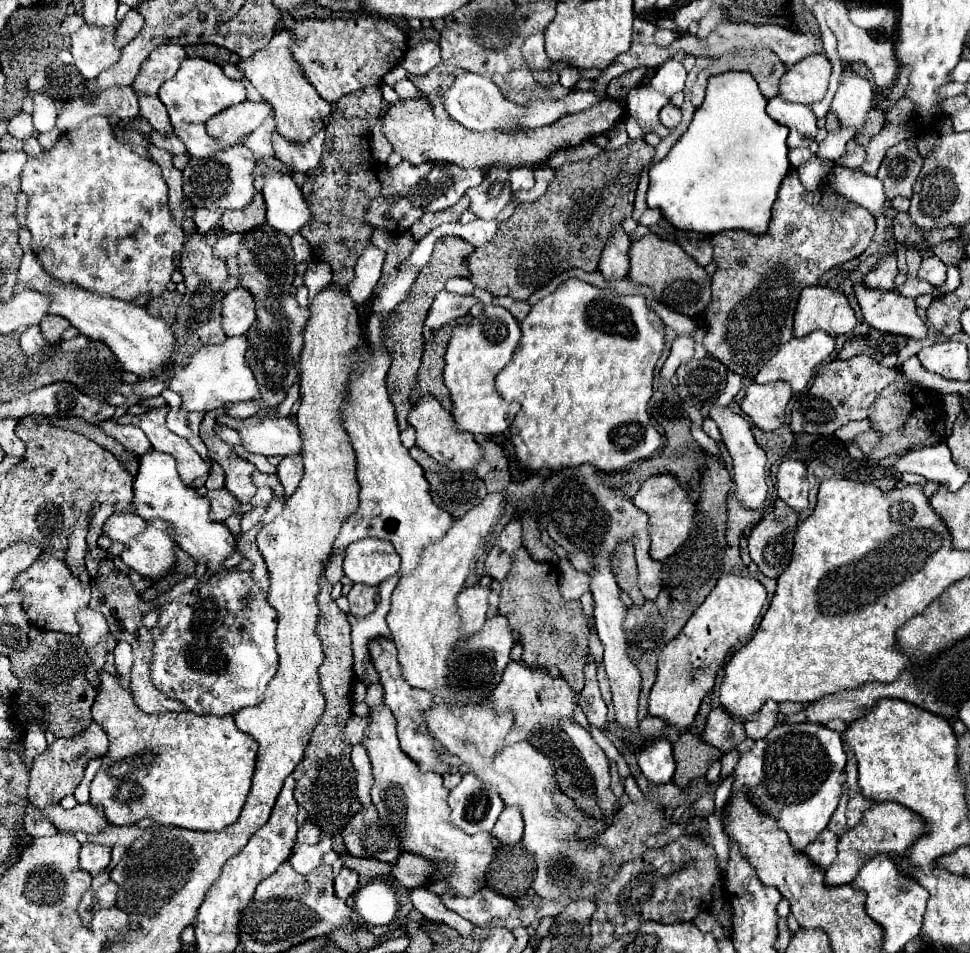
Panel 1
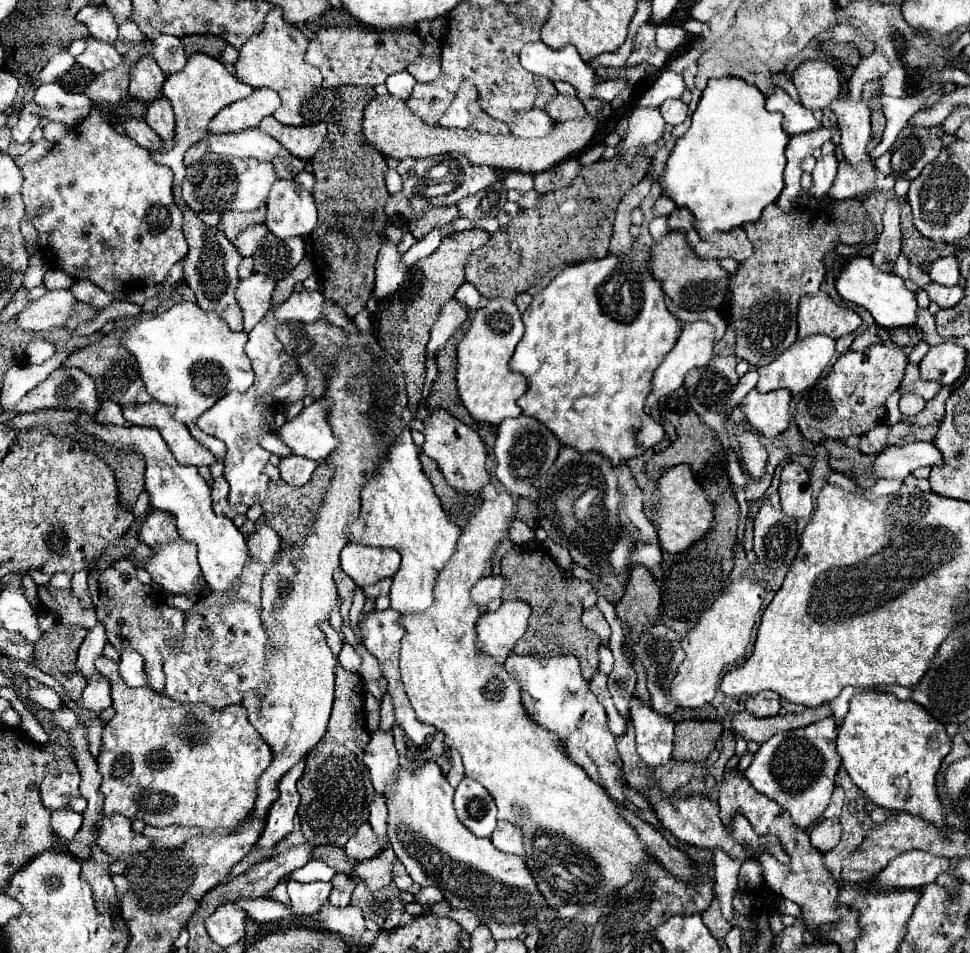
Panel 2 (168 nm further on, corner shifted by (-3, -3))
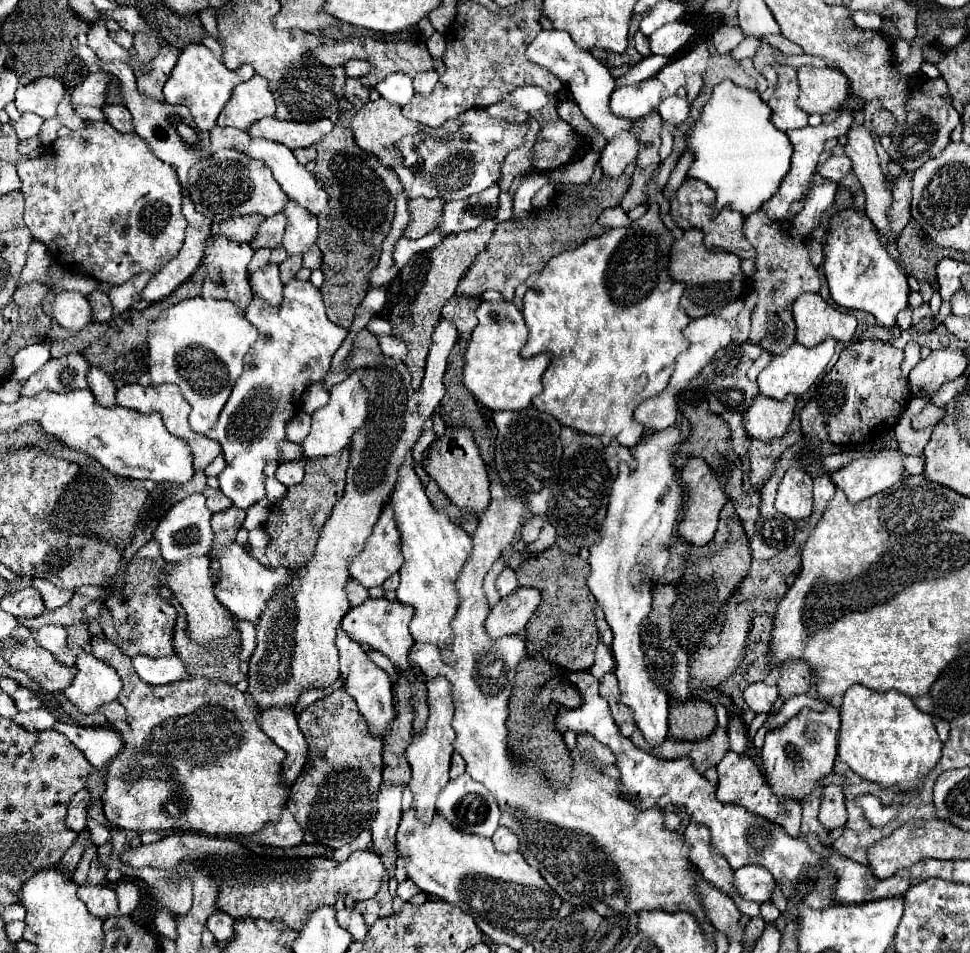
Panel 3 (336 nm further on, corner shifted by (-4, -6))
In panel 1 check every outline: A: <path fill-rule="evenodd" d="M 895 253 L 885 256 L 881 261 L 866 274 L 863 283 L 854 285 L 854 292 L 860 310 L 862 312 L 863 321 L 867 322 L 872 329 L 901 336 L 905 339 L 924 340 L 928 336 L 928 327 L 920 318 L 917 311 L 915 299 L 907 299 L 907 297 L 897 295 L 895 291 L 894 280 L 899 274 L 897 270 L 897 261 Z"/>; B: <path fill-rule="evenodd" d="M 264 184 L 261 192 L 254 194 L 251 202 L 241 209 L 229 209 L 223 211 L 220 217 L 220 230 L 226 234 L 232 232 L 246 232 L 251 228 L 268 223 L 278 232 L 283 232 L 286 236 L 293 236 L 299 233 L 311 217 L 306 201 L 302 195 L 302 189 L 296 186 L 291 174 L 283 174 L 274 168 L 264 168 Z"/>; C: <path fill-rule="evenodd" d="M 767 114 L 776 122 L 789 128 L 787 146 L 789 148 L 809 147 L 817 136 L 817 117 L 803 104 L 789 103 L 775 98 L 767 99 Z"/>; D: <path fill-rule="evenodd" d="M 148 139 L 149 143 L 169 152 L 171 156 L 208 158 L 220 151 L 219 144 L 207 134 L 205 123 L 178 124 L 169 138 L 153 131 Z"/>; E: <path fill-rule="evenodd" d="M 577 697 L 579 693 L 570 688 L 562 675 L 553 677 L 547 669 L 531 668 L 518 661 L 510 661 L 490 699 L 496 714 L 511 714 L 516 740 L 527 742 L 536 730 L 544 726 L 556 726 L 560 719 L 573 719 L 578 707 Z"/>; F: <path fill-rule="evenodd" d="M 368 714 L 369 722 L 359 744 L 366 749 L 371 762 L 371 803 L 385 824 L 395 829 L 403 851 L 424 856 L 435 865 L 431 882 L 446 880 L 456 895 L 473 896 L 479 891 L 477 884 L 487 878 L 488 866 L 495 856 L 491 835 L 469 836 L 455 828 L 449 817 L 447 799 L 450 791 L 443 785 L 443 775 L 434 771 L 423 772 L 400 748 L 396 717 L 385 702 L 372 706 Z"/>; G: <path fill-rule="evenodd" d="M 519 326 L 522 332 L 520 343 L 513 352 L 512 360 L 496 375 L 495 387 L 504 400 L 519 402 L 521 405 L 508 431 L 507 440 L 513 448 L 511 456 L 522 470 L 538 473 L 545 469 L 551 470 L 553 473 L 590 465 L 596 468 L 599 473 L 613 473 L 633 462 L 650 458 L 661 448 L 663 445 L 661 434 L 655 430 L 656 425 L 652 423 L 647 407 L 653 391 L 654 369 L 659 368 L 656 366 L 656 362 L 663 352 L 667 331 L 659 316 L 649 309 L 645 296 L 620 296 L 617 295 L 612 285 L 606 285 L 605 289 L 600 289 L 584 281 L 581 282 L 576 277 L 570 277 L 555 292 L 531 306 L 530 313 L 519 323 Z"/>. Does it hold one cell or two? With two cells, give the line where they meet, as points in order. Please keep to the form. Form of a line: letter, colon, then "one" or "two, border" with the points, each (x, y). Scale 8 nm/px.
A: two, border (863, 283), (874, 289), (894, 290)
B: two, border (261, 192), (265, 207), (267, 222)
C: one
D: two, border (175, 133), (183, 143), (189, 156)
E: one
F: one
G: one

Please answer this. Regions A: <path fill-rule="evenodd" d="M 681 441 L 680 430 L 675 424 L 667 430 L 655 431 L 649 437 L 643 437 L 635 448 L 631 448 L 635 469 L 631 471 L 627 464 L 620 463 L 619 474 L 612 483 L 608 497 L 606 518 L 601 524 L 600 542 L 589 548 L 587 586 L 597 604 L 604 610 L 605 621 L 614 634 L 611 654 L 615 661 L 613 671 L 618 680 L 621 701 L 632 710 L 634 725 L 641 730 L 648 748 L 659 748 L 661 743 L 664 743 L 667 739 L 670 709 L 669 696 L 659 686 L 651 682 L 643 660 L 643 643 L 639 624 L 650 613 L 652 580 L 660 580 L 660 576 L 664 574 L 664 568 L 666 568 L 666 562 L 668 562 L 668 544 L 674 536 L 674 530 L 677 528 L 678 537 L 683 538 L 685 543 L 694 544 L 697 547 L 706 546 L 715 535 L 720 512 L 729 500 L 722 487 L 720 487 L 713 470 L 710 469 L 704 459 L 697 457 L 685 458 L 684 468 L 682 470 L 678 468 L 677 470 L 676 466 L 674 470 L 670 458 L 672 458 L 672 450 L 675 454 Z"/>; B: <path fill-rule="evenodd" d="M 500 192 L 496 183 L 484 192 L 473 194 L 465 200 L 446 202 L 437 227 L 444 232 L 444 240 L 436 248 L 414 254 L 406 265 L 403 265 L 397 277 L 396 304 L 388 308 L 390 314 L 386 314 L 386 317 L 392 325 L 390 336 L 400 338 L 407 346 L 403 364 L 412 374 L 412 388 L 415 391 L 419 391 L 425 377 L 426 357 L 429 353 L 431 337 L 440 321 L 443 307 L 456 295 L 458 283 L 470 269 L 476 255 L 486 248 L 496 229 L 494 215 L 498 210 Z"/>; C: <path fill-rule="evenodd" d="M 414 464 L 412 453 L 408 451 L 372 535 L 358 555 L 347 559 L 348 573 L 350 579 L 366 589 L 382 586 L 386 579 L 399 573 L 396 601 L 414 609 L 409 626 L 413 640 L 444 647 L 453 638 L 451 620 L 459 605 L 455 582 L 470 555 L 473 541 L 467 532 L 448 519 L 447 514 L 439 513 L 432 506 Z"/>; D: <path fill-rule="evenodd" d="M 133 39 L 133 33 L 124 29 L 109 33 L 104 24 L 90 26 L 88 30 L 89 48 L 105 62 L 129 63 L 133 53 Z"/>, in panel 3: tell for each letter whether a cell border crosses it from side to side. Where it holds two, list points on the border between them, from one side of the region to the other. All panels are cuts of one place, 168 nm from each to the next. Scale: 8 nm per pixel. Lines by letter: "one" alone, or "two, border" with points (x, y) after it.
A: two, border (677, 470), (676, 477), (683, 493), (682, 512), (676, 523), (677, 527)
B: two, border (493, 219), (490, 217), (474, 229), (447, 233), (445, 235)
C: two, border (386, 504), (392, 509), (393, 521), (399, 533), (402, 557), (399, 572)
D: two, border (110, 33), (110, 36), (119, 45), (131, 53)

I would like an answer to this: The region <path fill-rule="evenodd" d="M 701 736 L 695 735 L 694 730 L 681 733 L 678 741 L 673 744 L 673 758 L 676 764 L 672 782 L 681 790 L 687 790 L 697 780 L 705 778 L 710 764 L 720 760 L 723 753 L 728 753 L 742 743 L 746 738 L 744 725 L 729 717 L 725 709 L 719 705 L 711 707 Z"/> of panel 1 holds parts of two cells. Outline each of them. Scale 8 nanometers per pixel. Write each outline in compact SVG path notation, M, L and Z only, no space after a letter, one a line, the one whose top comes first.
M721 705L711 707L707 717L701 740L718 748L720 752L730 752L747 738L743 723L729 717Z
M694 730L683 732L673 744L676 764L672 782L681 790L687 790L697 780L705 778L710 764L720 760L723 752L706 744Z

